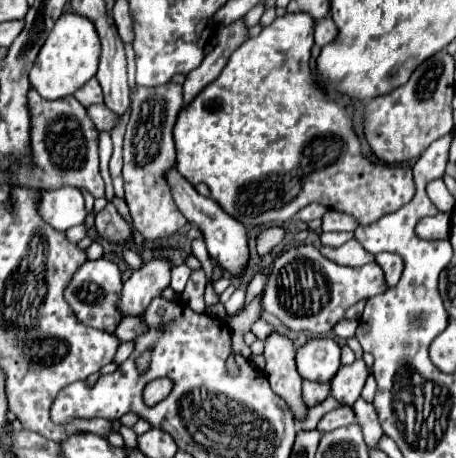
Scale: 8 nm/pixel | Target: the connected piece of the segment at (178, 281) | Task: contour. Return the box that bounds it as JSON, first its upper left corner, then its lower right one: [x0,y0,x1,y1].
[171,265,191,293]

